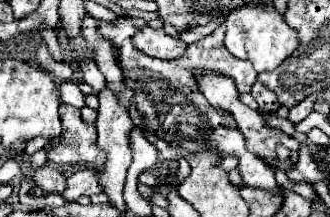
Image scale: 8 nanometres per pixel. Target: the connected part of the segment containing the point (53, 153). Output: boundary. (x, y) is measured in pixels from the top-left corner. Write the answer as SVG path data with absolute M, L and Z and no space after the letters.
M71 105L59 107L63 133L61 137L53 139L45 145L47 159L61 165L61 163L87 163L101 167L105 163L105 153L97 147L97 133L95 125L87 125L81 119L81 111Z

